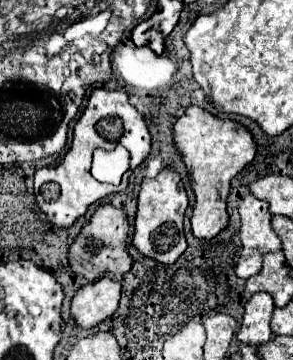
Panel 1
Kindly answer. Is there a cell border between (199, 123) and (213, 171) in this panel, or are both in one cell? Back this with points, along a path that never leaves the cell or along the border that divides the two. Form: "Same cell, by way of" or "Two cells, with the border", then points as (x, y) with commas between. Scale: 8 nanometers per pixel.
Same cell, by way of (200, 158)

